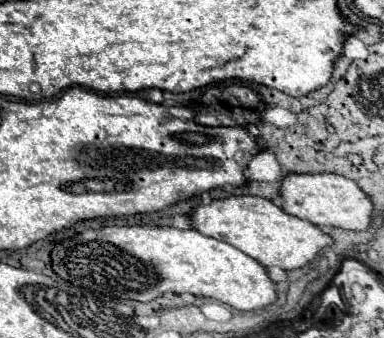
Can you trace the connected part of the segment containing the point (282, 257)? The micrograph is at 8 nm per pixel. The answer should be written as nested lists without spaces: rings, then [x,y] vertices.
[[[249,194],[217,198],[211,204],[197,204],[189,212],[189,220],[197,232],[237,246],[241,252],[257,258],[263,266],[279,266],[283,270],[295,270],[309,264],[321,248],[331,244],[329,234],[315,224],[289,216],[273,202]]]

